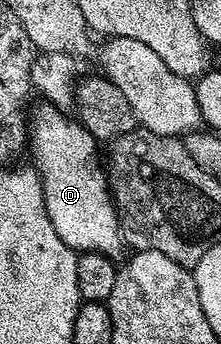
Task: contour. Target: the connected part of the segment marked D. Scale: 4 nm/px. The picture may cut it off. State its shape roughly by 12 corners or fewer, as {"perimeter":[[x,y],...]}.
{"perimeter":[[42,103],[28,153],[48,219],[78,253],[121,258],[99,142]]}

